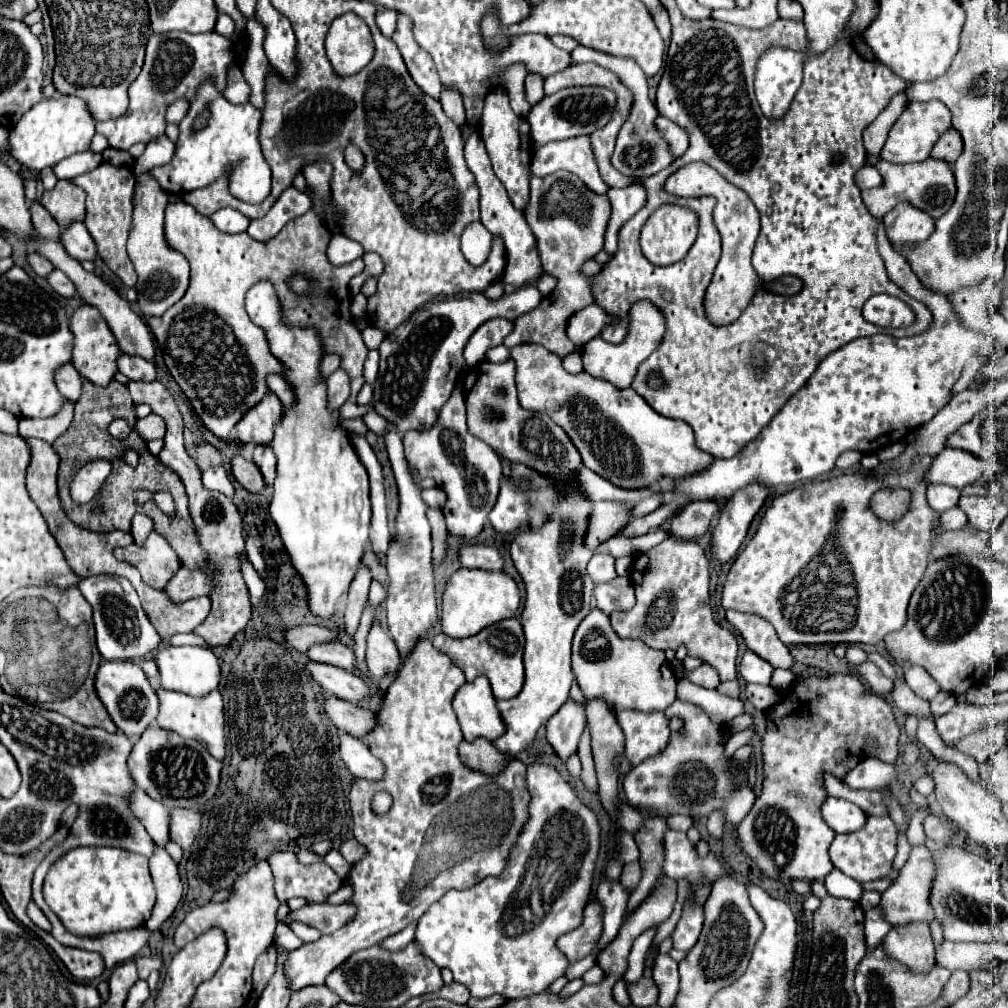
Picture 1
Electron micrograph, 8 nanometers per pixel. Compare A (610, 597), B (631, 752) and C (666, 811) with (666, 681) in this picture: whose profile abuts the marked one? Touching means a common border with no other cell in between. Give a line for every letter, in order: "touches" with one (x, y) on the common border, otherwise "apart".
A: touches (602, 611)
B: touches (639, 708)
C: touches (670, 703)

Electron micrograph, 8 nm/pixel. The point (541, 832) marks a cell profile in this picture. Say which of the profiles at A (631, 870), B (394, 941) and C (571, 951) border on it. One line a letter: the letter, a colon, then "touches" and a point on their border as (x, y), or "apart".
A: apart
B: touches (415, 930)
C: touches (566, 933)

